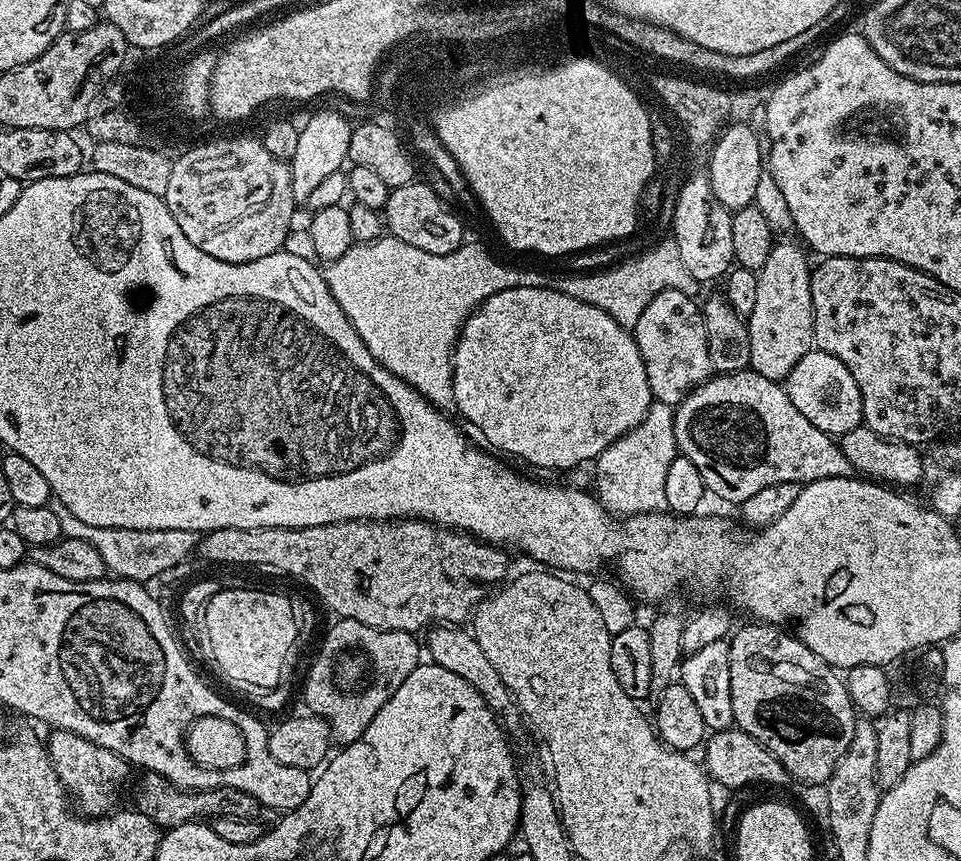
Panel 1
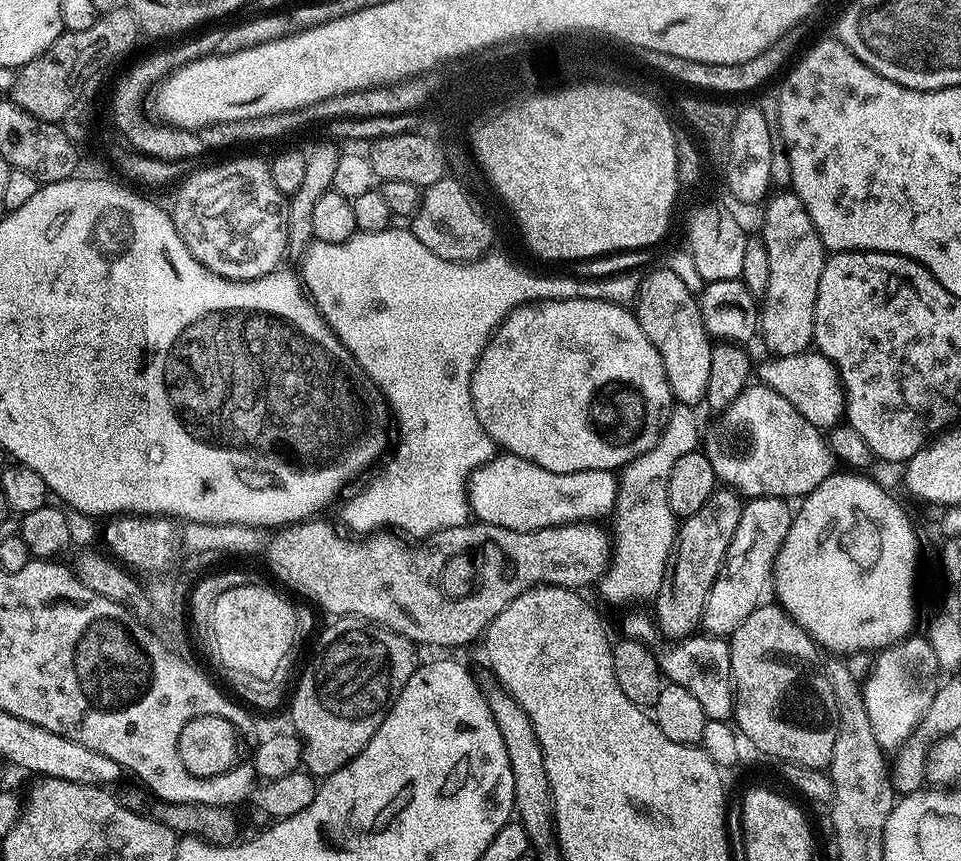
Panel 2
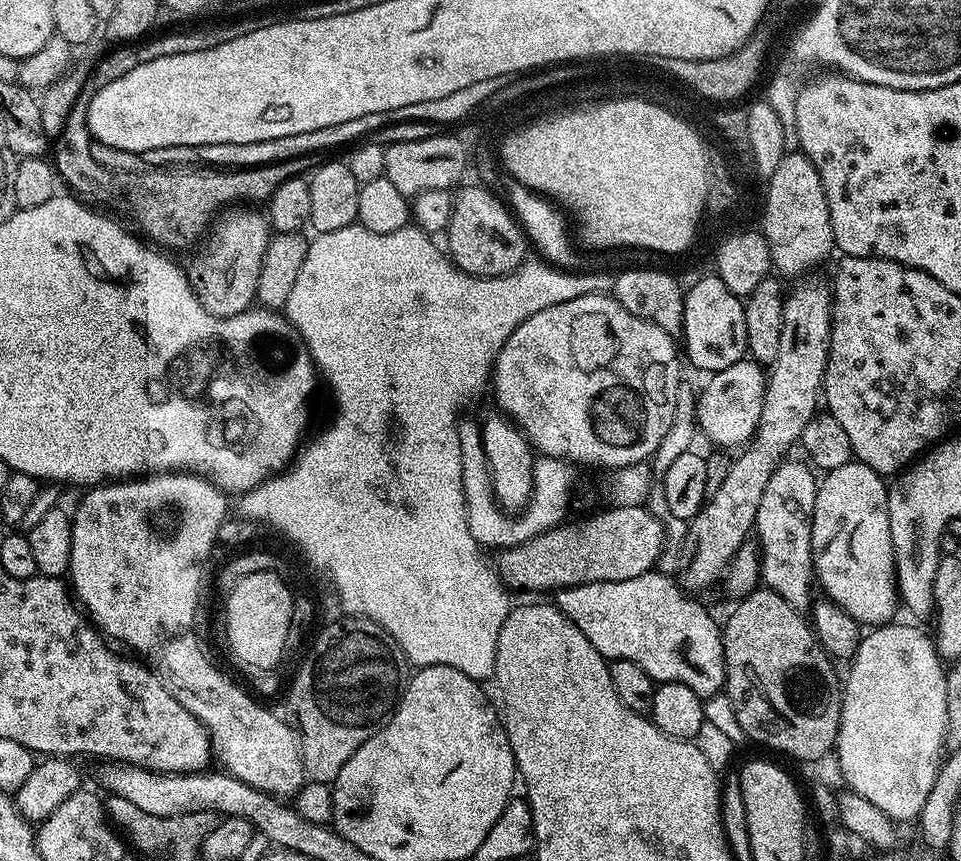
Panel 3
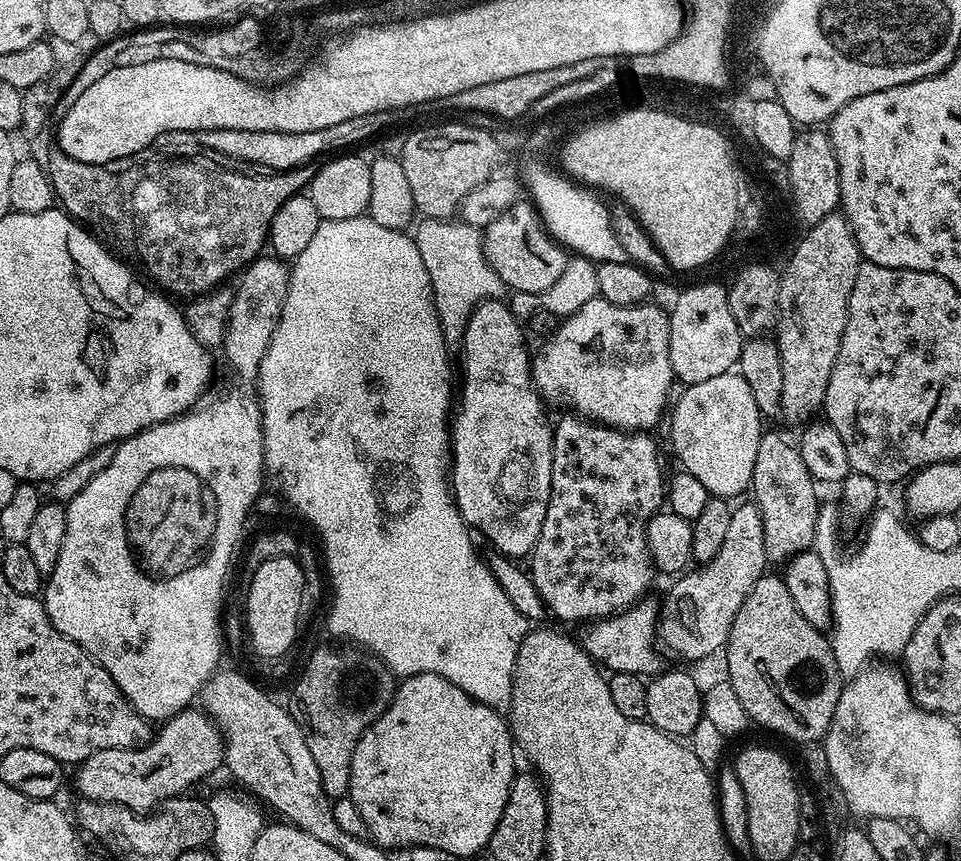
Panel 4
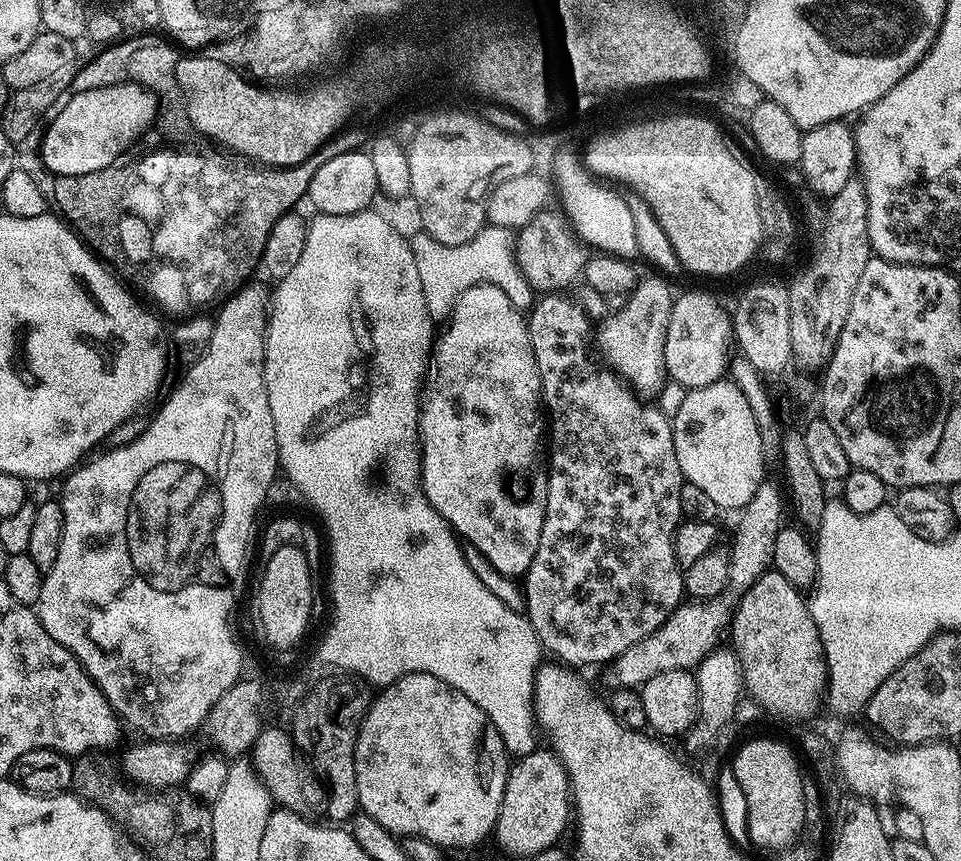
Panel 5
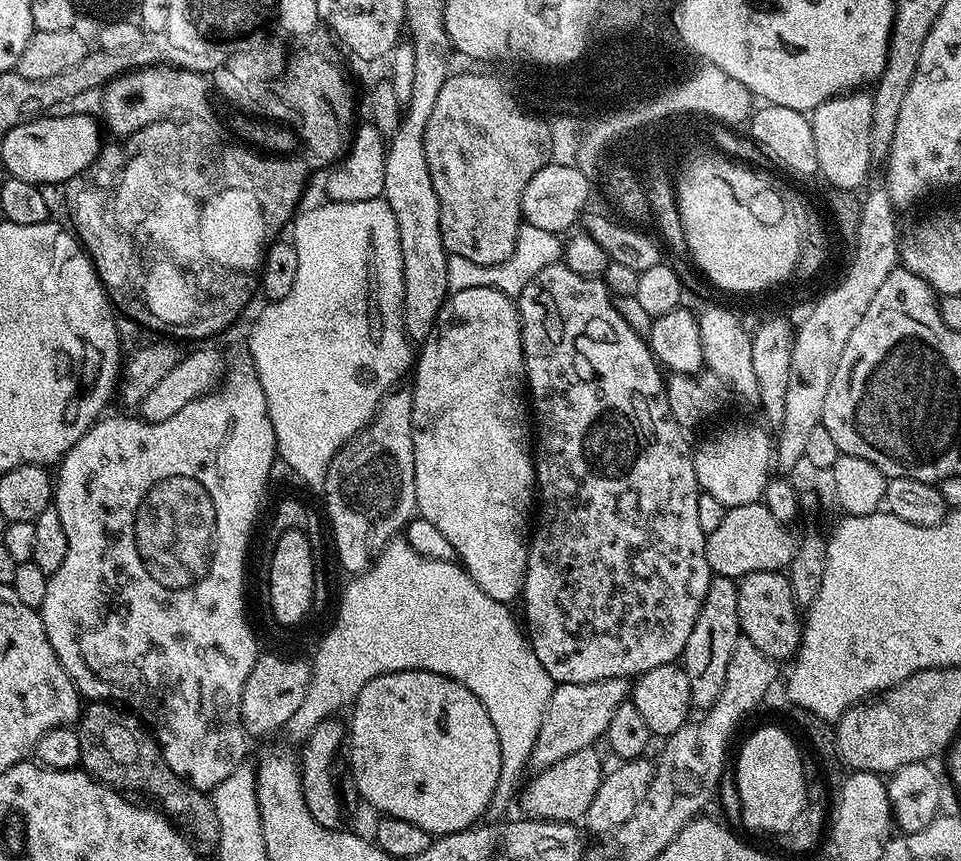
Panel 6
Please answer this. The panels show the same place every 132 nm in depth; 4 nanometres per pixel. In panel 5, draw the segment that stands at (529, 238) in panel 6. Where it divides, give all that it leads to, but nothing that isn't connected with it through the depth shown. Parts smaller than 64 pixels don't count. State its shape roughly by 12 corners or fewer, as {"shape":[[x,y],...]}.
{"shape":[[485,226],[462,246],[411,237],[422,298],[447,321],[479,284],[533,295],[513,229]]}

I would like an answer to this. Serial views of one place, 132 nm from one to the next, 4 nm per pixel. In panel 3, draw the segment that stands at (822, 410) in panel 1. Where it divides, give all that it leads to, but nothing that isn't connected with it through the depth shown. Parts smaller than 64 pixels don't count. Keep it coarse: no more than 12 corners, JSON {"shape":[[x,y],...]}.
{"shape":[[751,358],[707,377],[696,423],[717,449],[754,435],[766,372]]}

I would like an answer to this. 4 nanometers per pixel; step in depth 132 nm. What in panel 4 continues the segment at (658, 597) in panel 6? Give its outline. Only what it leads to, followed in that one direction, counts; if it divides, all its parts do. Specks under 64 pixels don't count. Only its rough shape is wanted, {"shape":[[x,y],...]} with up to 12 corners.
{"shape":[[564,414],[530,553],[545,609],[645,599],[666,500],[651,435]]}

